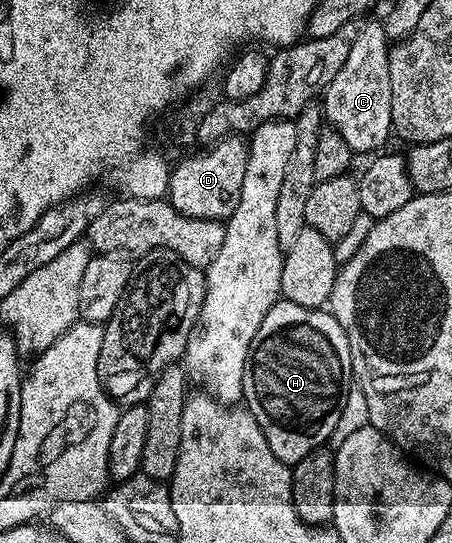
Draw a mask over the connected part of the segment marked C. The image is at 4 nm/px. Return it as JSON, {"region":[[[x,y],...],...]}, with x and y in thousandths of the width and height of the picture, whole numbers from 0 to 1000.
{"region":[[[841,37],[816,39],[792,52],[785,79],[777,85],[750,138],[715,166],[715,215],[746,243],[759,249],[759,263],[783,284],[823,284],[832,267],[850,263],[869,245],[865,219],[865,131],[861,129],[861,92],[865,74],[852,63]]]}

